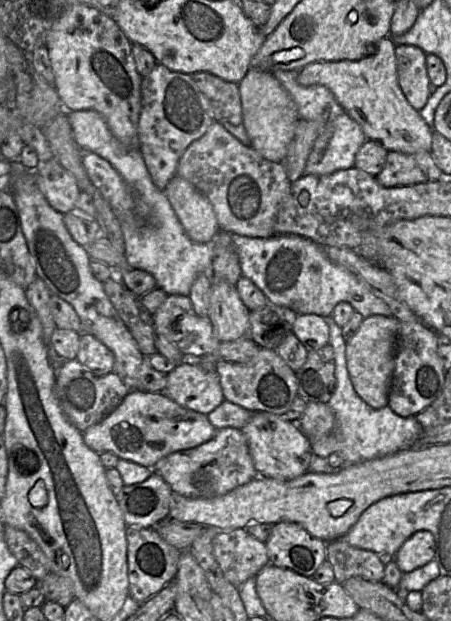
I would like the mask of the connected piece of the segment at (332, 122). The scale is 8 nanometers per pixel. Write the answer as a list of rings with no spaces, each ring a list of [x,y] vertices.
[[[278,70],[272,74],[292,97],[299,120],[312,121],[319,125],[319,133],[307,158],[304,174],[324,176],[355,166],[355,155],[367,138],[360,125],[337,103],[333,94],[321,85],[299,85],[297,71]]]

